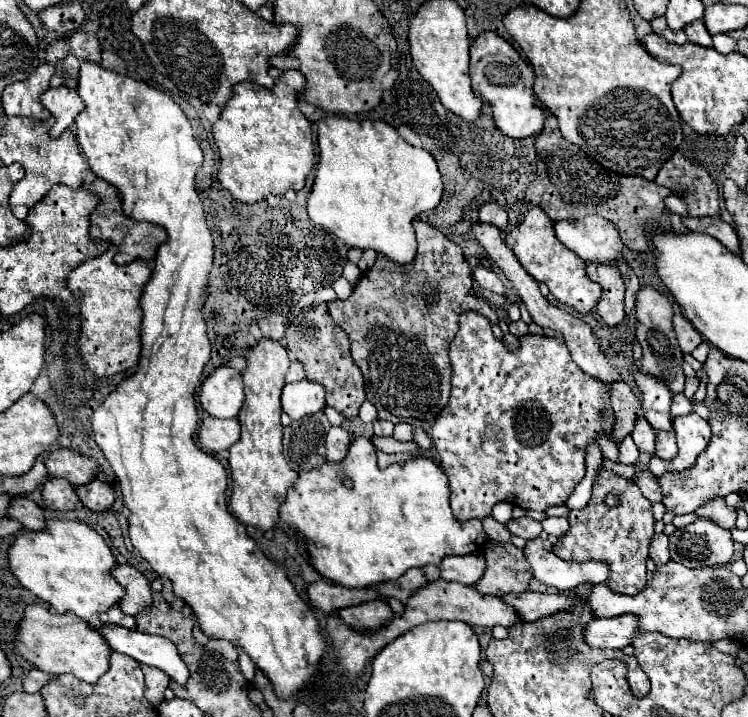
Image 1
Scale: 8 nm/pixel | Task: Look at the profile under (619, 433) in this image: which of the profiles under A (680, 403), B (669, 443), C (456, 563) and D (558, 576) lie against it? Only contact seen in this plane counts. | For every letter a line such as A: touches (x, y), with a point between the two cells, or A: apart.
A: apart
B: apart
C: apart
D: apart

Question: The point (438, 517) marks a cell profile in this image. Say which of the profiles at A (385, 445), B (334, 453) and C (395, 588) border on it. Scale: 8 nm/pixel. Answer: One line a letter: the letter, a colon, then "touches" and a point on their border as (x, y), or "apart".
A: touches (372, 445)
B: touches (345, 455)
C: touches (400, 576)

